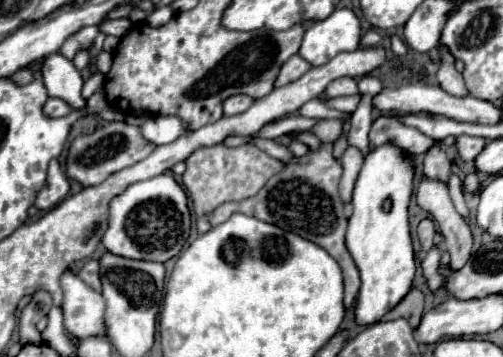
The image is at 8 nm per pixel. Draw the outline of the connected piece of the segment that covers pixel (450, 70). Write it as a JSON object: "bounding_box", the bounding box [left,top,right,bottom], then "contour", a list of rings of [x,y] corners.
{"bounding_box":[436,45,468,97],"contour":[[[438,45],[438,55],[440,55],[440,69],[436,71],[436,81],[438,81],[438,85],[440,85],[446,93],[450,93],[450,95],[466,97],[468,91],[466,91],[466,87],[464,87],[462,73],[458,73],[458,71],[454,69],[454,57],[452,57],[452,53],[450,53],[446,47]]]}

